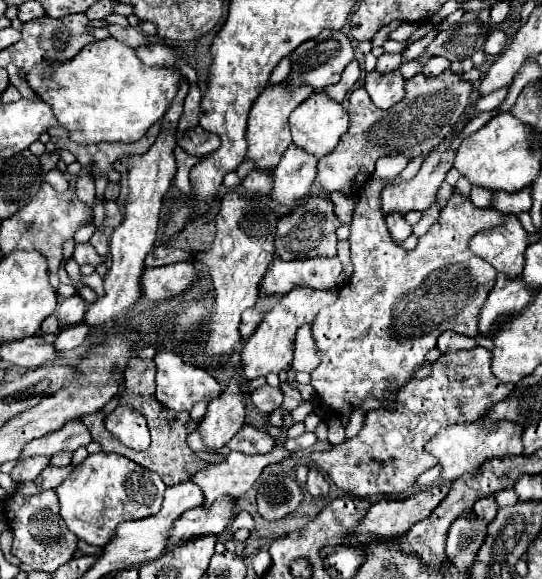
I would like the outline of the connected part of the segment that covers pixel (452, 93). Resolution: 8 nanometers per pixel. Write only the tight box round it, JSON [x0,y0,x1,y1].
[315,69,471,199]

